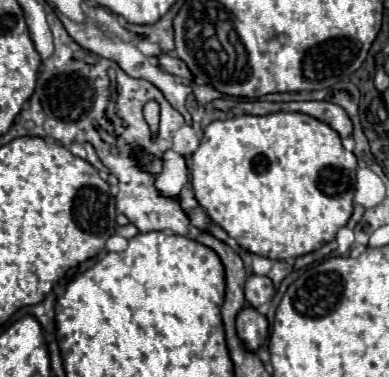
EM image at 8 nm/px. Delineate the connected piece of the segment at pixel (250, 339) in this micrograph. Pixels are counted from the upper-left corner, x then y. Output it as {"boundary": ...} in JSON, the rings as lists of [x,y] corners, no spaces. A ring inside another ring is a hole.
{"boundary":[[[244,305],[236,317],[236,331],[238,337],[244,341],[244,345],[256,351],[268,335],[268,321],[252,305]]]}

